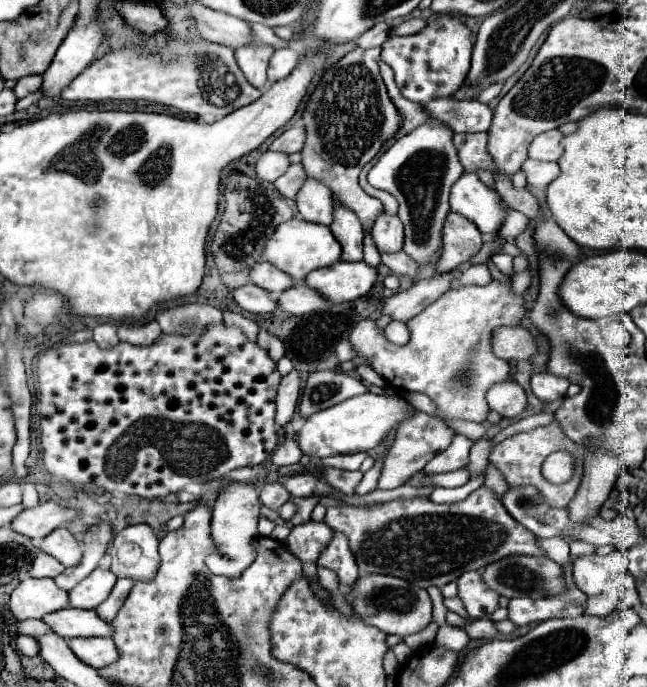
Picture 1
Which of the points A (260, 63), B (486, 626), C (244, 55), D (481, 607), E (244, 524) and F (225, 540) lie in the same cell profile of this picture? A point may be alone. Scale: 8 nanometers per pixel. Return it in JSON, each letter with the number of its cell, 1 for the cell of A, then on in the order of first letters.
{"A":1,"B":2,"C":1,"D":3,"E":4,"F":4}

